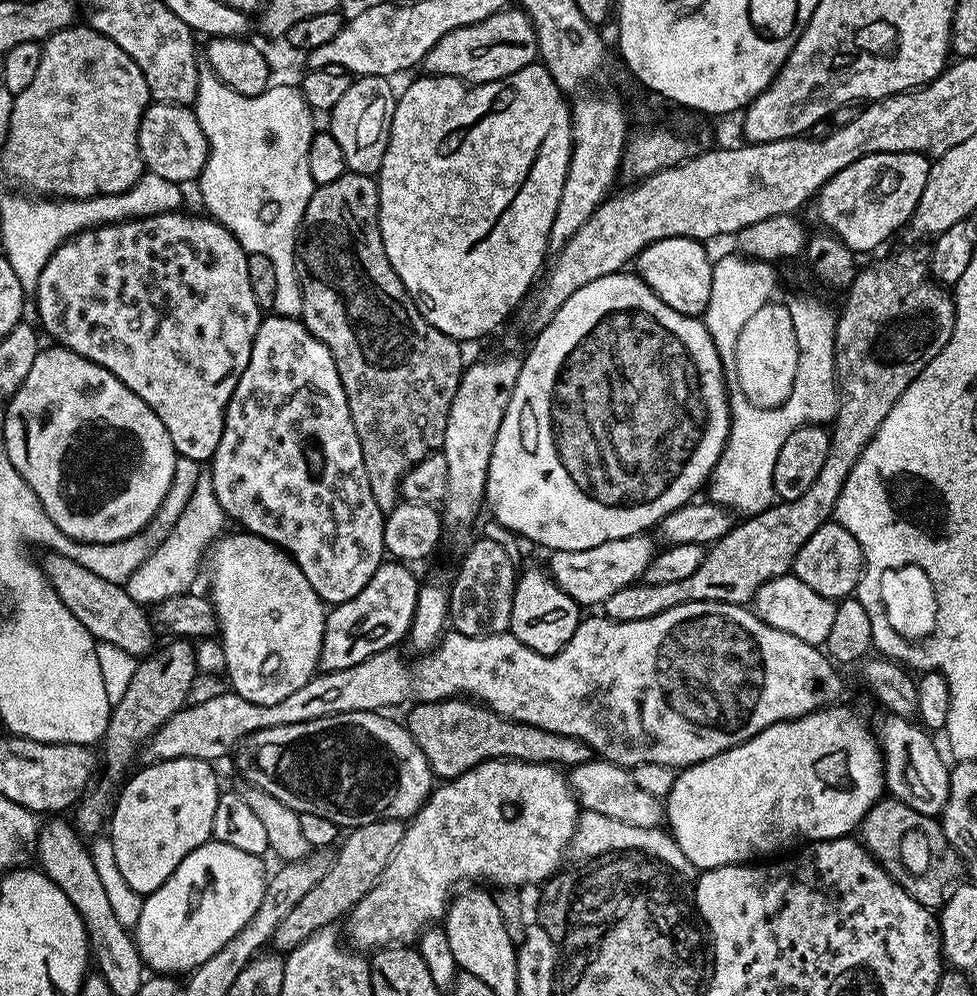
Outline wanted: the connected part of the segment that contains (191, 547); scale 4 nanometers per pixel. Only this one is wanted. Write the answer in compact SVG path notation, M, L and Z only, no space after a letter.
M201 469L190 502L182 510L174 530L133 570L126 581L130 598L145 606L155 606L171 597L189 593L198 574L196 568L202 560L202 554L205 555L212 544L219 539L227 520L222 506L218 504L217 495L214 494L211 469Z

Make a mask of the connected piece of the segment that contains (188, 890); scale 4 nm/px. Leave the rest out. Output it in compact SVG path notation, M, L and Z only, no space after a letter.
M214 839L186 854L186 858L182 858L174 874L166 878L163 886L144 896L140 921L134 929L134 939L145 965L156 974L188 974L218 954L218 950L222 950L222 946L226 946L226 942L230 942L230 938L234 938L234 934L238 934L246 922L254 918L258 906L262 906L266 887L264 862L259 856L234 850L234 846L226 846Z

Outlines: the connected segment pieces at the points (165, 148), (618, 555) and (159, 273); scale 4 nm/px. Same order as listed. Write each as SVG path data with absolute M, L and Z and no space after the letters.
M149 103L142 114L142 122L138 130L138 146L147 171L181 186L187 185L187 180L199 181L202 170L206 166L208 157L206 134L202 134L202 126L198 126L196 113L188 106Z
M648 534L627 536L621 540L602 542L602 546L594 546L590 550L552 552L546 568L552 583L559 586L575 604L600 606L606 598L610 598L610 594L637 583L643 577L654 555L650 537Z
M178 211L143 216L137 220L123 220L117 224L104 224L100 228L88 228L73 236L53 254L50 262L46 262L46 270L42 270L35 277L36 312L40 315L39 327L45 333L48 331L59 347L68 348L74 354L110 370L114 378L134 390L134 394L138 394L138 398L142 398L142 402L146 402L146 406L150 406L150 410L154 410L154 414L162 418L162 426L166 434L170 434L170 442L174 442L179 455L208 462L218 450L218 442L224 429L224 411L228 409L234 386L238 386L238 378L242 378L242 370L246 370L246 362L250 362L250 350L254 346L262 310L254 298L254 290L250 290L250 273L246 270L249 253L233 238L230 230L226 230L215 220L203 215L184 215L183 211Z

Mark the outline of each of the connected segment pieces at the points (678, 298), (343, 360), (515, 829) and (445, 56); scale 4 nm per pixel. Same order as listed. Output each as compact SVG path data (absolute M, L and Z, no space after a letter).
M681 236L659 240L650 246L646 246L646 250L638 253L634 261L634 268L640 279L646 282L646 286L650 286L650 290L654 290L654 294L658 294L658 298L662 298L662 302L666 302L666 306L670 306L670 310L678 310L678 314L683 316L700 318L703 317L710 302L714 267L713 257L708 257L708 252L704 248L707 247L701 241L682 238Z
M346 171L342 174L342 178L334 178L334 182L319 185L306 206L306 214L300 223L298 240L302 246L297 247L296 250L296 269L298 270L298 282L300 283L302 298L304 299L300 316L302 317L303 324L310 330L310 334L314 334L314 338L318 338L318 342L322 342L326 346L326 350L330 350L330 354L334 358L334 366L338 366L338 378L342 378L342 386L346 390L346 402L350 406L350 418L354 422L354 430L358 434L358 442L362 446L362 462L366 466L366 478L370 482L370 494L374 494L374 502L378 502L381 512L387 514L391 512L395 504L401 499L400 484L404 481L404 477L408 475L412 467L418 462L425 460L427 456L431 456L433 452L439 450L442 446L444 435L446 434L446 418L450 418L450 402L454 402L454 394L458 390L460 380L464 376L466 359L464 360L463 354L460 353L461 345L457 341L451 340L449 336L442 334L442 330L430 326L430 322L426 322L426 318L422 318L422 314L418 310L418 306L410 298L406 286L402 286L402 278L398 278L398 274L394 274L394 266L390 266L390 258L386 258L386 246L382 246L382 234L380 233L380 185L373 177Z
M487 760L455 780L433 787L427 802L405 827L402 842L398 842L398 850L394 850L382 878L378 878L370 894L353 906L343 921L342 932L347 943L361 954L389 946L411 945L425 929L447 916L456 884L489 880L500 890L520 890L523 884L543 885L561 867L560 859L569 851L581 811L567 775L550 764Z
M507 8L482 22L459 27L440 38L425 56L422 68L427 75L485 84L517 73L537 61L539 52L532 20L520 8Z

